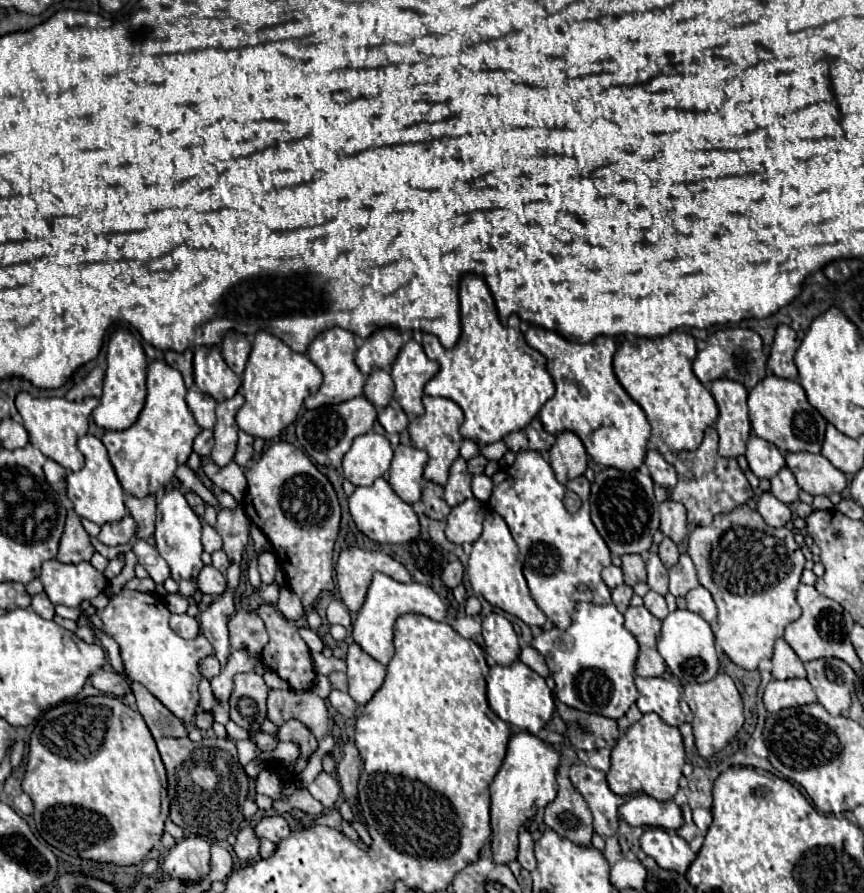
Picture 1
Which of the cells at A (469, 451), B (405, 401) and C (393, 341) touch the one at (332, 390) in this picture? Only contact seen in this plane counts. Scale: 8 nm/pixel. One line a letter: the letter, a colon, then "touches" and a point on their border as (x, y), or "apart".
A: apart
B: apart
C: touches (355, 361)

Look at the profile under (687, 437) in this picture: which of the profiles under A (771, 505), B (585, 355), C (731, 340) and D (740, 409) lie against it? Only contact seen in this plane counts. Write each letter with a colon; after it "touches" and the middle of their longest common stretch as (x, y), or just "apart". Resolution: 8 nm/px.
A: apart
B: touches (629, 394)
C: touches (695, 373)
D: touches (716, 405)

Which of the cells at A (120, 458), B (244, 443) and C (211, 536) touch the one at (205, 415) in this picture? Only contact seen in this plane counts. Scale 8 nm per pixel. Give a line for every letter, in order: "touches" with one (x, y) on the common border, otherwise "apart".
A: touches (191, 411)
B: apart
C: apart

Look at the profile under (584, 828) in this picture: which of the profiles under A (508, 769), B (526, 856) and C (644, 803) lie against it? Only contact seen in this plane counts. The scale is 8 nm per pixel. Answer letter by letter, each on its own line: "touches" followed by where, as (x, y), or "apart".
A: touches (557, 784)
B: apart
C: apart

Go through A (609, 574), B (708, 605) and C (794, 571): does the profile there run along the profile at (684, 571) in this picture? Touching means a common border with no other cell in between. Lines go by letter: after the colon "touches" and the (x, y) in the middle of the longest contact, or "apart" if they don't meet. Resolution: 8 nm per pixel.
A: apart
B: touches (691, 589)
C: touches (694, 566)

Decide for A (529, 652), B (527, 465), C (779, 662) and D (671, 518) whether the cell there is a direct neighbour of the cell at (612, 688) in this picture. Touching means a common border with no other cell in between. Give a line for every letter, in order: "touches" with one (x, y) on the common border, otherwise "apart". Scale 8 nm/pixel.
A: touches (543, 656)
B: touches (585, 601)
C: apart
D: apart

